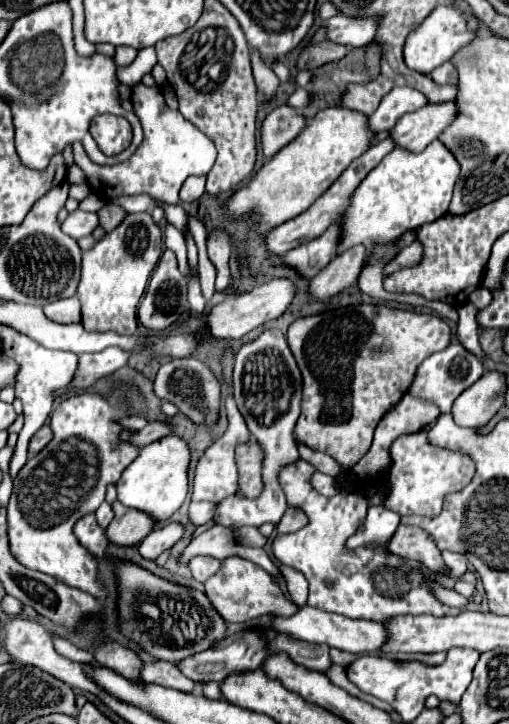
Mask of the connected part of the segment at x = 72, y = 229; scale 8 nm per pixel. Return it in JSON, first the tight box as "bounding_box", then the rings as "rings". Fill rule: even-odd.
{"bounding_box":[62,210,98,240],"rings":[[[74,210],[68,214],[68,218],[62,222],[62,232],[72,236],[74,240],[92,234],[92,230],[98,226],[98,218],[94,212]]]}

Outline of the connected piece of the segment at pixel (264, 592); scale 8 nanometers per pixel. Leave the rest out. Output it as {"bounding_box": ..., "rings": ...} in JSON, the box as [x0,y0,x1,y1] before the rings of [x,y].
{"bounding_box":[204,556,296,622],"rings":[[[238,556],[222,560],[220,574],[208,578],[204,586],[204,594],[208,594],[210,604],[226,622],[246,622],[262,614],[292,614],[292,610],[296,610],[296,604],[292,600],[284,600],[278,582],[264,568]]]}

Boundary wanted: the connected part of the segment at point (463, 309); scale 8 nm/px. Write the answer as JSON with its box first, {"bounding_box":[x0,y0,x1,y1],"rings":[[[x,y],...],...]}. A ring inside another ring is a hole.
{"bounding_box":[456,302,486,362],"rings":[[[466,302],[462,306],[458,306],[458,330],[456,330],[456,338],[458,342],[472,352],[476,358],[480,358],[480,362],[484,362],[486,354],[480,348],[478,342],[478,326],[476,326],[476,306],[472,302]]]}

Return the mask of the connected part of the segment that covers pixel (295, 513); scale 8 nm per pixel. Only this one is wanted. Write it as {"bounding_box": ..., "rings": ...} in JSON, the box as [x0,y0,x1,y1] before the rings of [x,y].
{"bounding_box":[276,508,308,534],"rings":[[[288,508],[288,512],[284,514],[284,518],[276,526],[276,530],[278,530],[278,534],[282,534],[282,532],[294,532],[294,530],[304,528],[306,524],[308,524],[308,518],[306,518],[304,512],[300,512],[296,508]]]}

